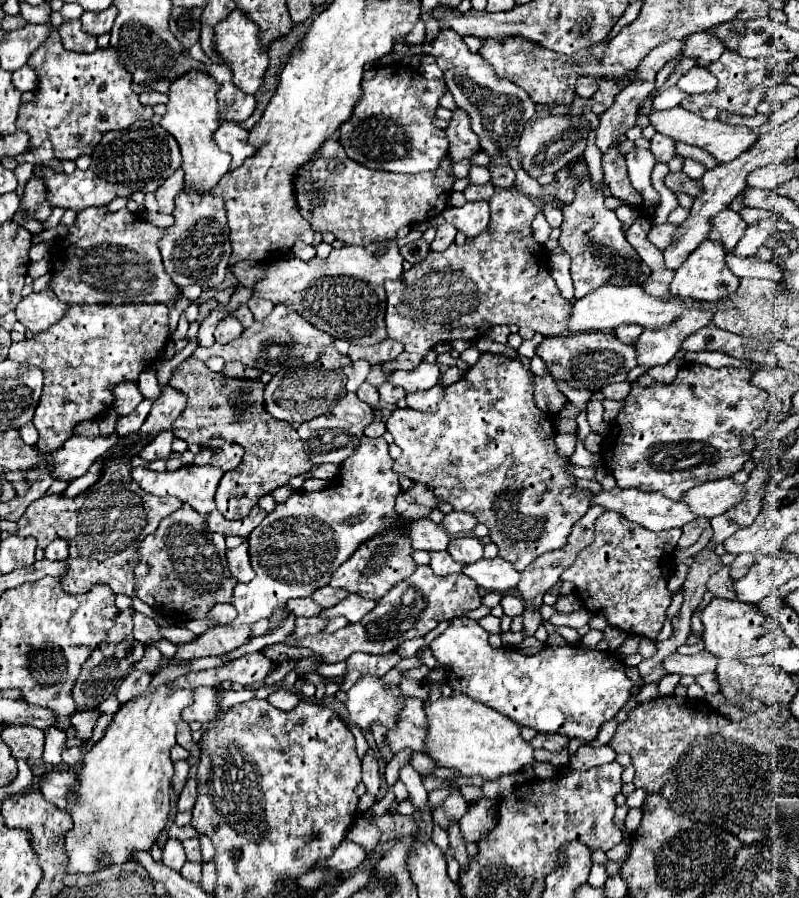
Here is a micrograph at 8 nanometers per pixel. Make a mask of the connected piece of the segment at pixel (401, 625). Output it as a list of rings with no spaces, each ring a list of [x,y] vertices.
[[[418,565],[410,577],[394,585],[382,599],[378,599],[376,607],[358,623],[350,623],[336,633],[316,633],[312,637],[304,637],[302,641],[296,641],[292,635],[286,637],[286,645],[294,647],[308,647],[324,657],[326,663],[338,663],[346,661],[354,651],[372,653],[372,655],[384,655],[390,651],[396,651],[398,645],[406,639],[424,637],[440,621],[450,621],[454,617],[462,617],[472,609],[480,607],[480,595],[478,585],[470,581],[464,573],[452,573],[446,577],[438,577],[432,573],[430,565]]]

